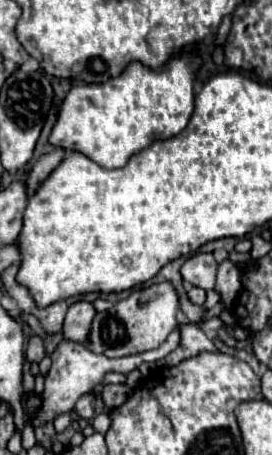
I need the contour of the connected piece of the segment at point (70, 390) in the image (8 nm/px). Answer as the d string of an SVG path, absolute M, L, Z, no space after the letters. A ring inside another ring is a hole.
M180 328L172 330L172 334L168 336L168 340L156 348L156 350L150 350L150 352L144 352L144 354L134 354L134 356L124 356L124 358L108 358L104 354L96 354L92 350L88 350L86 346L78 344L78 342L70 342L70 340L62 340L54 352L54 358L52 358L52 368L46 376L46 384L44 384L44 392L42 392L42 408L38 412L38 416L32 420L32 424L46 424L46 422L52 422L58 414L64 414L64 412L70 412L76 404L76 400L88 392L94 390L96 384L104 382L104 376L108 372L122 372L122 374L128 374L132 370L136 370L142 362L156 362L160 358L164 358L166 354L170 354L172 350L176 350L176 346L180 344Z

